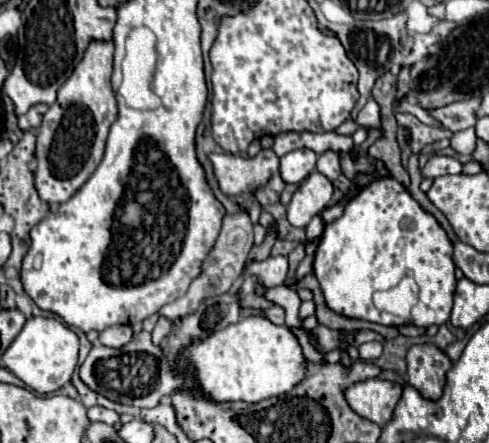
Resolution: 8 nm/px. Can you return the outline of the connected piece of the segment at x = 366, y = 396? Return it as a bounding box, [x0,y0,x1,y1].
[345,379,403,427]

